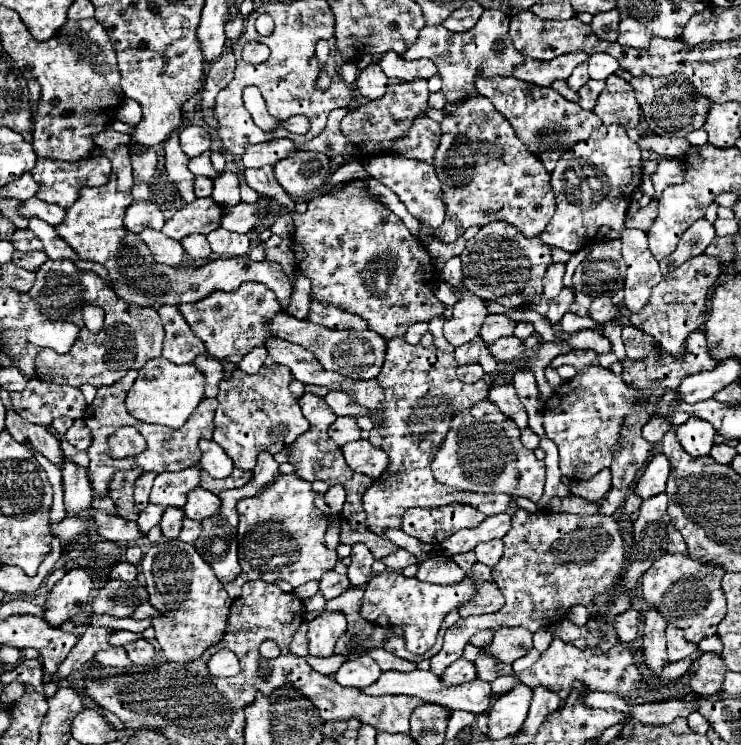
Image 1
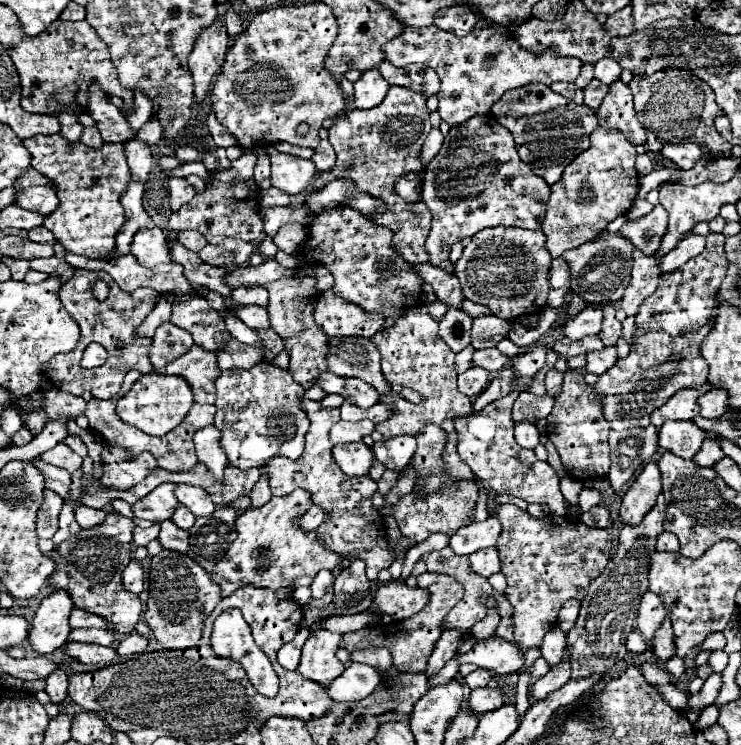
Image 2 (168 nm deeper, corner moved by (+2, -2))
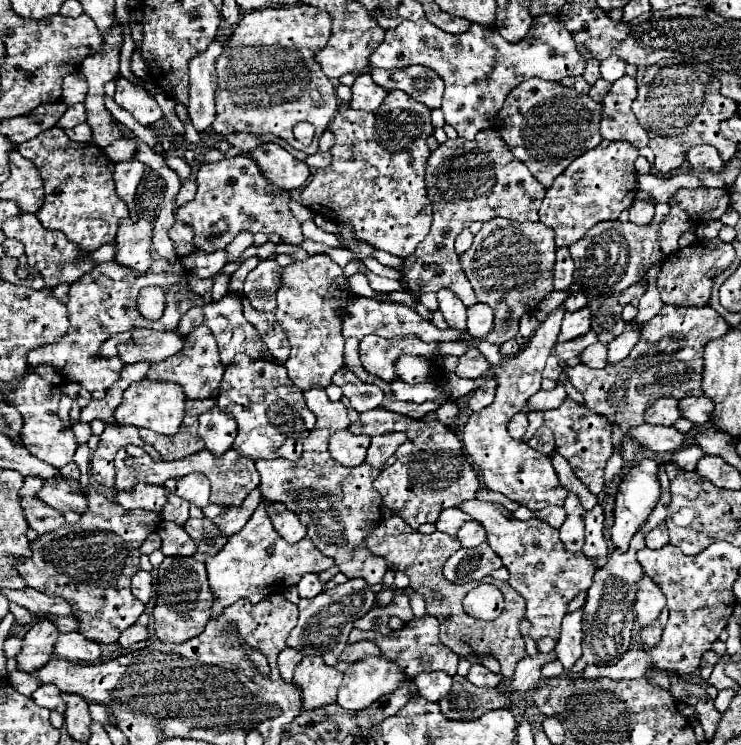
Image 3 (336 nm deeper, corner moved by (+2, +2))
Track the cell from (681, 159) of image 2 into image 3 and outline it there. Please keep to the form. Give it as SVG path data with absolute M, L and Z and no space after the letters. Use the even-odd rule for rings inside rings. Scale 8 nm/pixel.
M697 145L691 147L687 153L687 161L695 171L713 171L721 173L725 167L725 161L719 157L717 149L711 145Z

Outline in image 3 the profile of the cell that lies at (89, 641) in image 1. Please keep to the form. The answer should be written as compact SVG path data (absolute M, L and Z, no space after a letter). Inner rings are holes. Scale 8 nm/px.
M41 685L31 697L39 707L45 707L45 709L51 709L57 713L65 713L65 701L61 699L57 687L53 687L53 685Z

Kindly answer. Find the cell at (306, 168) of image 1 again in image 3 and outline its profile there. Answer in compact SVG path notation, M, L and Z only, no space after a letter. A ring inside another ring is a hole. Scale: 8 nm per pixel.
M265 143L249 151L257 165L263 169L263 175L277 187L285 191L293 191L305 185L311 175L307 163L295 159L289 151L285 151L277 143Z

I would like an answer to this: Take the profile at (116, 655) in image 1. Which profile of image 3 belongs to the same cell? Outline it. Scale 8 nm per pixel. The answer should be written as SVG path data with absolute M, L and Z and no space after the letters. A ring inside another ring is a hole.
M77 631L73 633L65 633L57 637L55 643L55 653L61 659L67 661L77 661L77 663L95 663L97 659L101 659L101 649L97 643L87 641L83 635L79 635Z

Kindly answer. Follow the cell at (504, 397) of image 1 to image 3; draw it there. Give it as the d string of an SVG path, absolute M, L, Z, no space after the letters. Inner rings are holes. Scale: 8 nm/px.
M559 383L559 385L557 385L555 389L551 389L551 391L539 391L539 393L535 393L535 395L529 399L527 407L529 407L529 409L535 409L535 411L557 409L557 407L565 401L565 397L567 397L567 391L565 391L565 387Z

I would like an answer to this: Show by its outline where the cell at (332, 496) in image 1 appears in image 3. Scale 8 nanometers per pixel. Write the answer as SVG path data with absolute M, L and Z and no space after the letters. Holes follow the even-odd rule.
M269 503L269 519L275 527L275 531L287 541L287 543L297 543L299 539L303 539L307 535L305 527L301 525L301 521L297 519L295 513L287 511L285 505L281 503Z

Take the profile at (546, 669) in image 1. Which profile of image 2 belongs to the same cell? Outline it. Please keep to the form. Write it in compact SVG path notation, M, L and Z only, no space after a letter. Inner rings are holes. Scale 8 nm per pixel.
M553 627L545 639L543 639L543 645L541 645L541 655L543 659L549 663L549 667L557 667L565 655L565 633L559 629L559 627Z

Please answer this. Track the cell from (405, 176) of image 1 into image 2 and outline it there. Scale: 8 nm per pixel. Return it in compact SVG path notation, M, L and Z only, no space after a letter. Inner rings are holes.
M401 175L401 179L397 179L395 191L397 195L401 195L401 199L417 203L417 199L421 197L421 175Z

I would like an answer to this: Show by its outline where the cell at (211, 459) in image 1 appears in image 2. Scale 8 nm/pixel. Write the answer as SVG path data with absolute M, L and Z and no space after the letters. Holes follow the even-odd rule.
M213 425L197 431L193 439L199 463L203 463L213 473L215 479L223 479L223 471L229 465L223 449L219 447L219 439L221 439L221 433Z

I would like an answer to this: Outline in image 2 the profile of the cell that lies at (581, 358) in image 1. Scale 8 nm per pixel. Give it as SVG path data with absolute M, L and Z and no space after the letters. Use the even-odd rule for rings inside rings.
M605 347L601 351L587 353L585 371L589 371L589 373L605 373L615 361L617 361L617 349L615 347Z

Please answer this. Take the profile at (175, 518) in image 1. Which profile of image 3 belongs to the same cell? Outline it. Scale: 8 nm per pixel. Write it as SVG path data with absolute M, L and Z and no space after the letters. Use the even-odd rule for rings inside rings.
M165 521L159 525L157 533L161 535L161 541L163 541L161 551L165 557L177 557L177 555L191 557L191 555L195 555L197 545L181 525Z

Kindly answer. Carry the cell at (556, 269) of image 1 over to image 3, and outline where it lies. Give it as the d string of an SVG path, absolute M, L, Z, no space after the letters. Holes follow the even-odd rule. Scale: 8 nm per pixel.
M569 247L557 249L557 261L555 261L555 289L567 289L573 283L573 259L569 255Z

